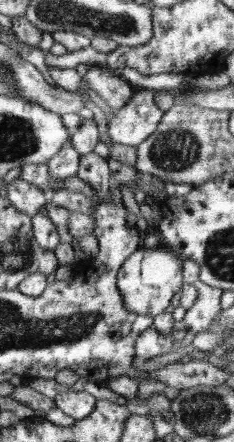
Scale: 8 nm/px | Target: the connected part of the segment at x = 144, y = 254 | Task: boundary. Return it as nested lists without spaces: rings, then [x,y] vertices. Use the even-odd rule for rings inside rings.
[[[161,245],[157,248],[140,247],[121,265],[117,287],[128,310],[138,315],[156,317],[171,310],[183,286],[183,262],[179,254]]]

